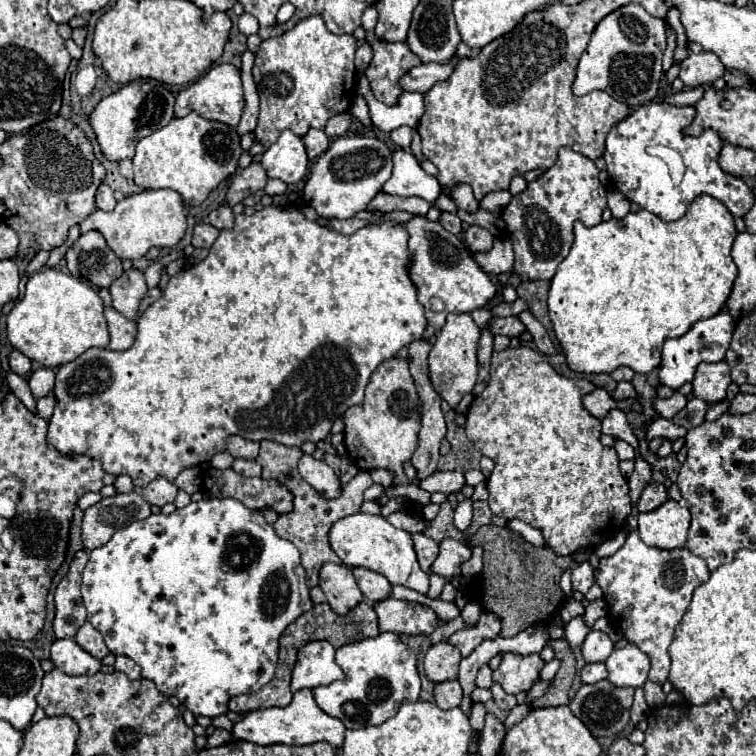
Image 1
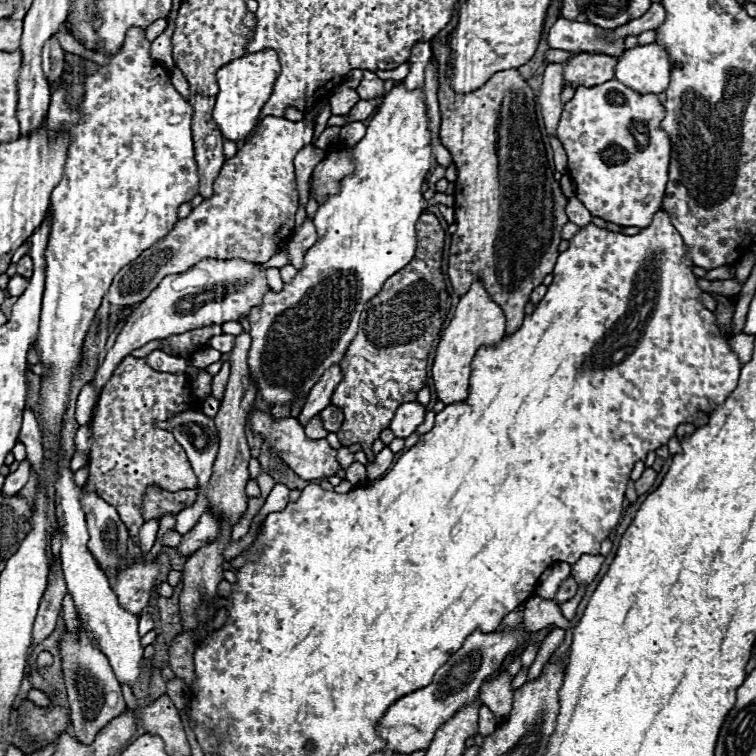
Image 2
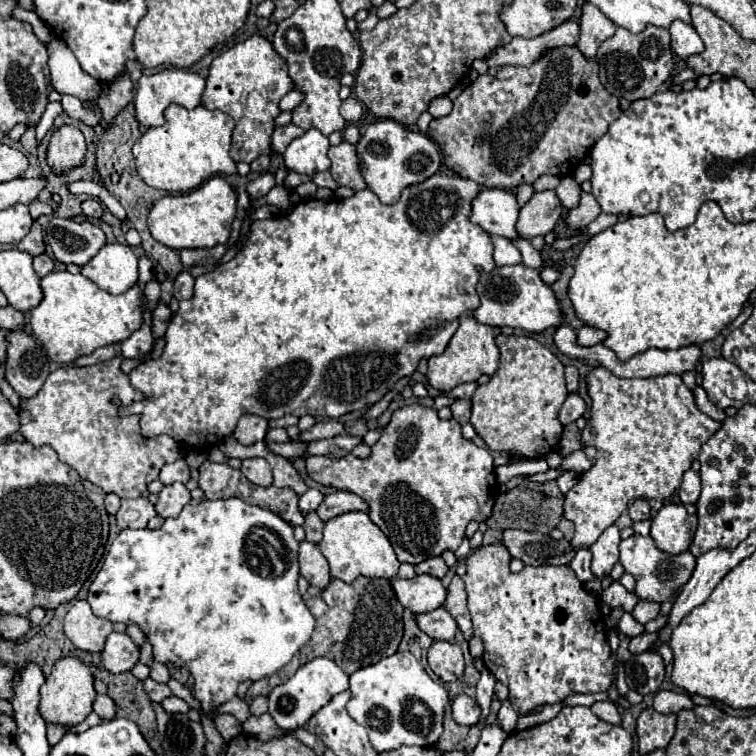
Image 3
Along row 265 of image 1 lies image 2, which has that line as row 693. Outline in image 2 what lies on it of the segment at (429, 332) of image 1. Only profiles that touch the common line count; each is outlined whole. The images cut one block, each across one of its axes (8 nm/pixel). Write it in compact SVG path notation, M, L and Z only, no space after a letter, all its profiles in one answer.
M516 628L514 632L474 632L466 638L464 646L450 656L450 660L434 674L432 684L402 696L396 700L386 714L376 724L376 734L386 742L384 752L402 752L412 754L416 750L426 750L436 734L436 730L450 720L464 704L470 704L478 698L482 682L486 682L496 670L502 666L502 660L520 648L526 638L524 628Z

